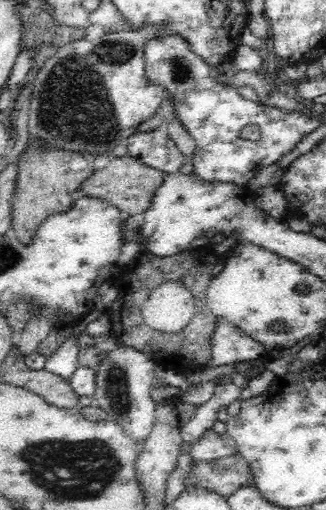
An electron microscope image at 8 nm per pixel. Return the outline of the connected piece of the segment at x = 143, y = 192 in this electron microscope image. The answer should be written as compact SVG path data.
M125 155L121 158L113 158L106 167L86 179L81 191L84 191L86 195L102 199L106 203L116 206L124 216L143 215L144 211L148 211L152 207L152 200L157 197L154 193L156 193L156 189L163 187L165 177L164 171L150 168Z

